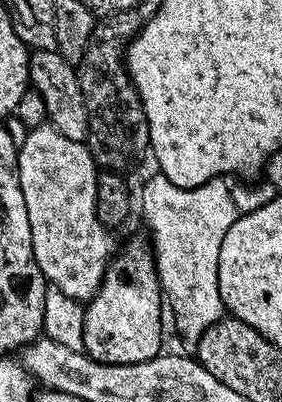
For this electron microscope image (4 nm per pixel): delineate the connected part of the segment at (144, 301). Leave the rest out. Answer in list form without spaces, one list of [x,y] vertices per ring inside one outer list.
[[[145,241],[130,242],[121,250],[117,256],[111,257],[107,267],[106,274],[102,277],[102,285],[99,286],[93,298],[85,303],[84,313],[82,316],[82,345],[81,349],[92,360],[96,360],[100,364],[128,364],[129,362],[141,362],[144,358],[155,358],[157,354],[163,353],[164,346],[162,346],[162,310],[164,314],[164,295],[162,293],[162,286],[158,282],[158,267],[154,265],[154,251]]]

